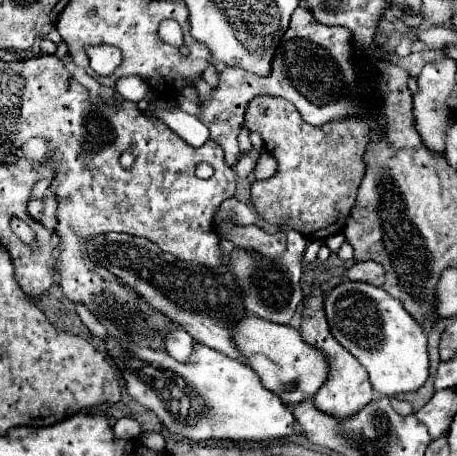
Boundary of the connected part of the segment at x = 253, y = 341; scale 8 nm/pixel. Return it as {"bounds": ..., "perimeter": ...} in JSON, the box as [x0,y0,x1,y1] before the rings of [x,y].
{"bounds":[234,316,328,406],"perimeter":[[[248,316],[234,328],[234,340],[240,352],[248,358],[252,370],[260,376],[262,384],[280,394],[282,402],[288,406],[312,400],[328,376],[328,356],[316,352],[312,344],[304,342],[304,336],[294,326],[280,326],[262,318]]]}

